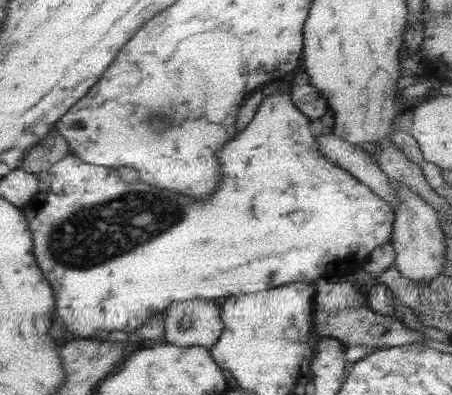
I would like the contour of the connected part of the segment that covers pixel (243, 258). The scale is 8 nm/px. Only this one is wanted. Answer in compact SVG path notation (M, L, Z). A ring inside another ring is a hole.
M289 89L264 96L260 106L256 109L252 120L245 129L229 141L217 157L221 161L221 183L219 189L209 199L187 199L177 193L158 190L145 182L124 182L119 180L115 168L105 168L81 162L77 157L67 155L53 163L49 169L36 173L39 180L37 194L19 209L27 220L33 240L33 257L43 271L45 279L51 285L55 297L55 321L63 321L67 329L71 329L73 339L93 338L95 333L104 334L104 338L111 341L127 341L128 333L139 327L147 318L153 315L163 316L165 309L174 301L185 300L215 300L223 295L237 295L237 293L255 293L269 287L277 287L291 281L309 281L319 278L341 278L351 271L361 269L369 252L391 240L394 214L392 209L370 189L359 183L350 173L325 160L318 152L314 135L309 131L309 120L293 104Z

